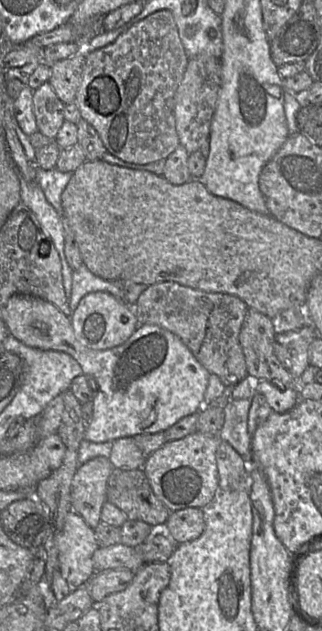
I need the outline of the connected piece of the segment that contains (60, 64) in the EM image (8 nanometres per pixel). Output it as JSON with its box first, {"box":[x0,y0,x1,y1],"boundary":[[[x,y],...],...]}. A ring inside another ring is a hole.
{"box":[48,52,84,105],"boundary":[[[83,52],[51,64],[51,76],[48,82],[65,105],[75,101],[84,64]]]}

